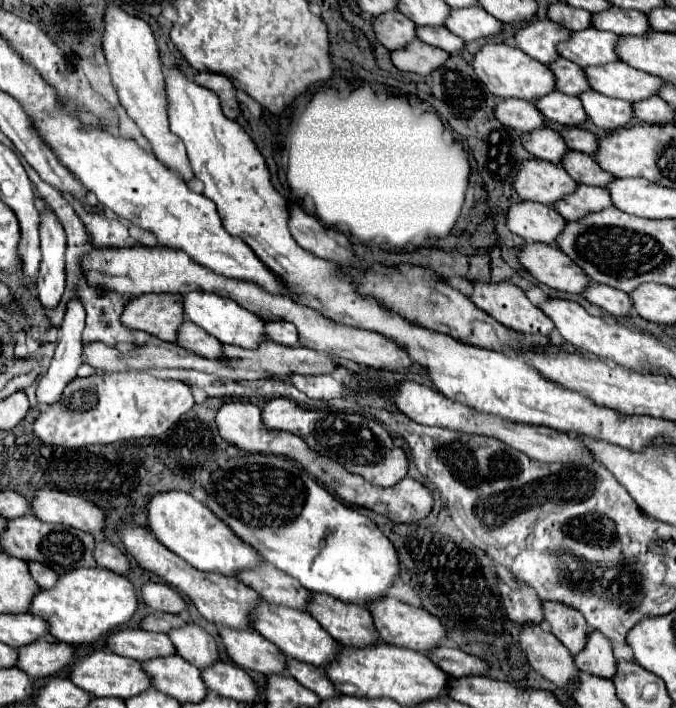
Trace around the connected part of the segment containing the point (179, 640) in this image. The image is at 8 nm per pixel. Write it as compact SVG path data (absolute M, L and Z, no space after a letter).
M189 623L183 627L175 627L167 635L169 635L177 655L181 655L185 661L189 661L195 667L213 665L219 659L215 639L199 625Z

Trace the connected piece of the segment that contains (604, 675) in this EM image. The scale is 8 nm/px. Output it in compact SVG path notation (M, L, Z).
M593 633L579 657L573 657L579 671L591 673L601 679L613 679L617 673L617 659L613 657L611 641L603 637L603 633Z

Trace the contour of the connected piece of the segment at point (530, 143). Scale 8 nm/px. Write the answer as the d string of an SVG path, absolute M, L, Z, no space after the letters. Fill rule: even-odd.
M535 129L529 133L521 133L523 147L537 159L559 163L561 157L569 151L563 137L553 129Z

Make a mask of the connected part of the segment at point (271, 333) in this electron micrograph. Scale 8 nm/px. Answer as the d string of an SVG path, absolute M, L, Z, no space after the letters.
M267 321L263 333L267 339L271 339L279 345L287 345L287 347L297 345L297 329L295 329L295 325L287 323L287 321Z

